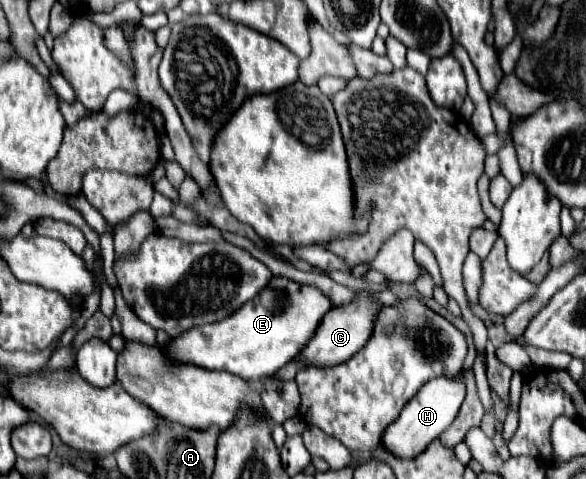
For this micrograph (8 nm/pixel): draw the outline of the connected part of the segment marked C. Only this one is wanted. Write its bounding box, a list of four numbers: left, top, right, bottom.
[296,298,380,366]

